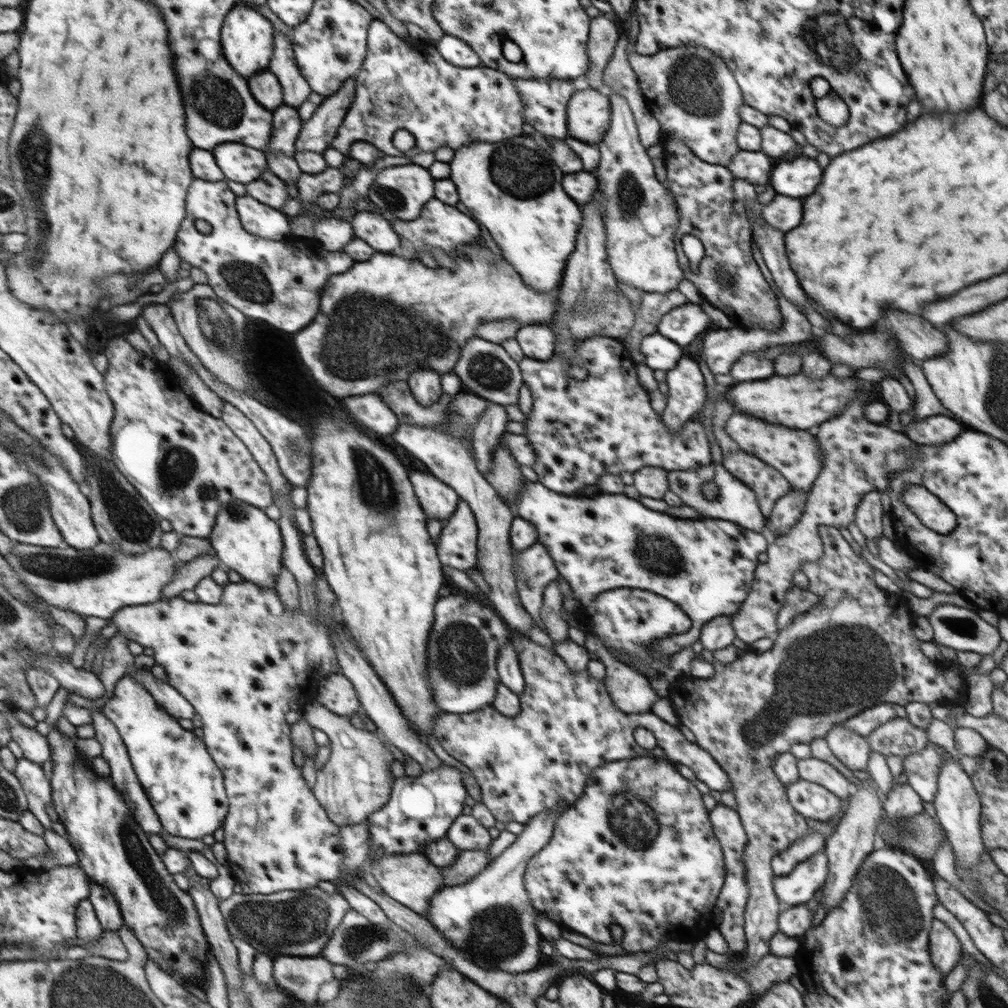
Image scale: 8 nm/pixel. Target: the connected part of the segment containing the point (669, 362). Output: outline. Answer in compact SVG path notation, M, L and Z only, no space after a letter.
M658 332L646 336L640 343L644 364L653 370L672 370L682 358L682 348Z

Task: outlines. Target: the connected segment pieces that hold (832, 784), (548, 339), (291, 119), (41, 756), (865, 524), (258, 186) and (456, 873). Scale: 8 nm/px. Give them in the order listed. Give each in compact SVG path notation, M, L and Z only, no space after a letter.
M815 757L797 759L799 778L814 782L845 799L852 792L853 785L833 765Z
M548 325L521 326L515 336L526 357L547 361L555 356L556 338L558 337Z
M284 105L273 111L272 140L265 148L266 155L283 154L293 157L295 155L296 138L302 129L303 122L298 111L290 106Z
M13 708L1 713L6 714L7 722L10 723L11 739L22 748L24 757L40 766L51 758L51 746L47 736L40 734L35 728L23 725L14 715Z
M876 491L863 495L856 507L854 519L865 538L874 542L882 534L882 516L887 512L880 503L880 496L881 493Z
M270 170L264 171L255 181L246 183L245 192L260 203L283 213L285 203L290 200L287 185Z
M489 848L487 850L461 850L451 865L441 868L445 886L468 882L490 863L488 854Z

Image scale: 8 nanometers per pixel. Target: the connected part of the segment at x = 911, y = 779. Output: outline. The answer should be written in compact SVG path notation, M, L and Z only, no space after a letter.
M929 743L920 752L903 757L908 783L926 803L932 803L938 790L938 775L950 754L944 747Z

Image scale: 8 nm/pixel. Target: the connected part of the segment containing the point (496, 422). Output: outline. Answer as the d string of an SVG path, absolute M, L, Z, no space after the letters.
M489 401L488 406L483 410L483 413L480 415L480 418L477 420L477 423L474 426L473 430L473 440L472 440L472 448L474 450L474 460L476 460L476 466L477 469L483 474L484 478L485 474L488 472L488 469L491 467L492 461L493 461L493 452L495 451L495 448L499 446L499 442L501 440L501 437L503 436L504 432L506 432L506 423L509 421L508 413L506 412L505 406L501 404L496 404L495 402Z

